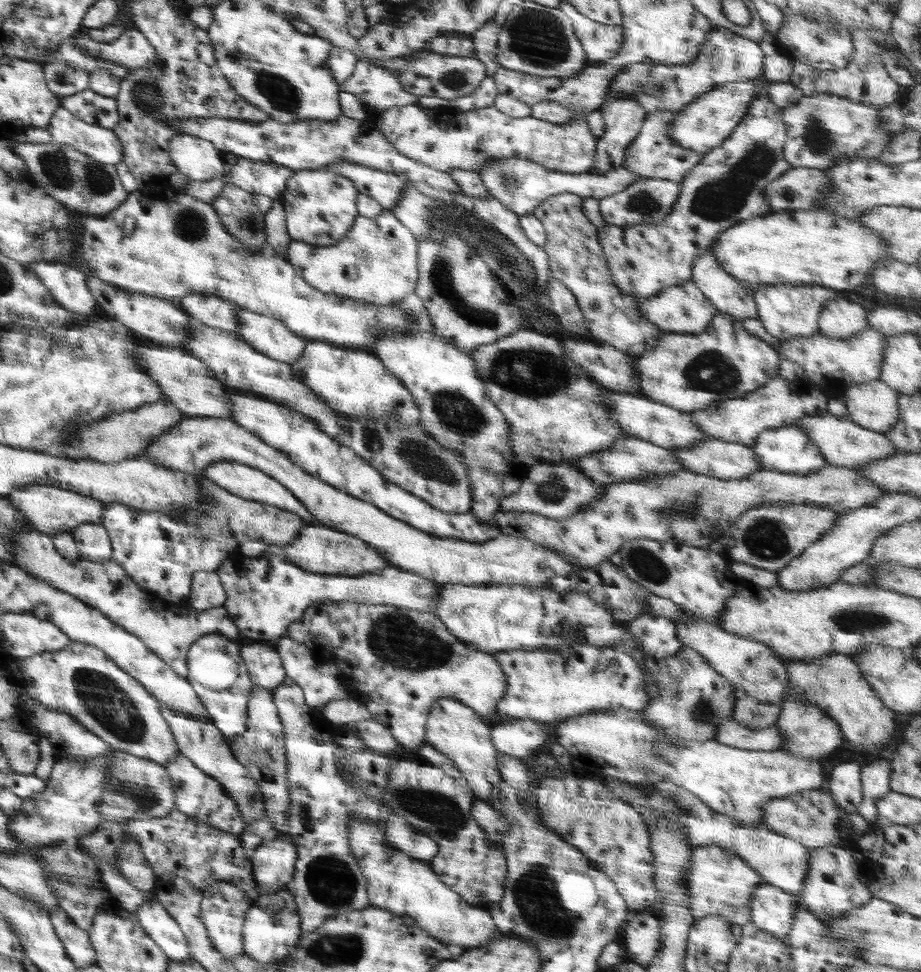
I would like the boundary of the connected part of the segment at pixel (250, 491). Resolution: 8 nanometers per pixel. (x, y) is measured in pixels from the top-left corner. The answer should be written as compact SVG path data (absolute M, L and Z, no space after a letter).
M220 461L214 464L210 464L208 468L204 468L201 476L204 476L216 485L224 488L224 490L240 496L246 500L253 500L256 502L261 502L263 504L268 504L269 506L280 508L281 510L296 514L300 516L304 522L310 522L311 524L317 524L317 521L312 517L305 507L304 504L301 504L300 500L294 497L286 486L281 485L280 482L274 480L274 478L264 474L264 472L252 468L247 464L242 464L236 461Z

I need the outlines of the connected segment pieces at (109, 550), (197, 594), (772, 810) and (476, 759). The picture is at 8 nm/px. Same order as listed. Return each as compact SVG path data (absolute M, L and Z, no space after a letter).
M80 524L70 534L75 539L81 559L91 561L110 560L111 555L114 554L110 534L103 524Z
M217 571L195 572L191 584L191 594L188 596L190 607L196 611L204 611L223 606L226 591Z
M826 789L807 790L798 792L784 798L768 800L764 804L764 826L787 836L804 847L825 848L842 846L846 850L857 854L859 842L852 840L850 836L850 824L852 819L838 807L836 799Z
M440 697L431 707L426 724L426 743L456 763L461 777L472 787L480 801L490 804L502 778L497 766L497 751L491 742L491 727L474 709L452 697Z

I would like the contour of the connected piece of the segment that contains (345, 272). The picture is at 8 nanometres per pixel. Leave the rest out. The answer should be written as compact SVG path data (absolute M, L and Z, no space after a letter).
M390 210L368 218L358 215L346 235L333 246L322 247L292 240L289 264L313 288L328 295L387 306L415 293L418 282L419 240Z

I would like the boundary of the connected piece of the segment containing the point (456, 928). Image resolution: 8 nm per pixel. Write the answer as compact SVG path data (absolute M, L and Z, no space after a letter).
M350 817L350 823L348 823L348 844L350 844L352 855L356 858L362 874L367 880L369 906L384 908L399 916L411 916L415 924L424 929L424 932L428 931L432 938L446 946L455 946L458 951L462 950L462 952L482 946L482 943L488 943L488 941L492 941L497 936L496 925L487 907L474 907L467 900L464 900L462 896L446 886L446 884L440 882L438 875L431 866L391 846L385 840L384 830L377 823L366 823L366 821L358 819L358 817Z

